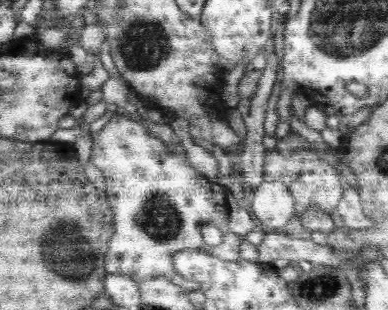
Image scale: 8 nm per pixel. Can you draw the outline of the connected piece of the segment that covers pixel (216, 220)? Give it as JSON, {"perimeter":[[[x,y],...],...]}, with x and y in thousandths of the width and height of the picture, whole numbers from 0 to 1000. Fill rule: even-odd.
{"perimeter":[[[338,365],[322,374],[291,374],[273,403],[242,429],[242,458],[232,494],[232,519],[260,545],[268,568],[268,616],[281,645],[281,671],[291,681],[291,761],[281,771],[271,813],[265,865],[273,884],[314,884],[335,890],[353,916],[371,903],[425,894],[456,923],[495,939],[515,916],[466,897],[446,858],[456,810],[518,803],[552,829],[582,842],[613,842],[616,774],[621,761],[590,742],[590,665],[582,642],[585,610],[570,587],[541,584],[513,561],[487,526],[472,519],[446,484],[425,471],[425,458],[384,429],[381,416]],[[523,723],[552,723],[572,748],[572,777],[559,800],[534,790],[518,758]]]}

